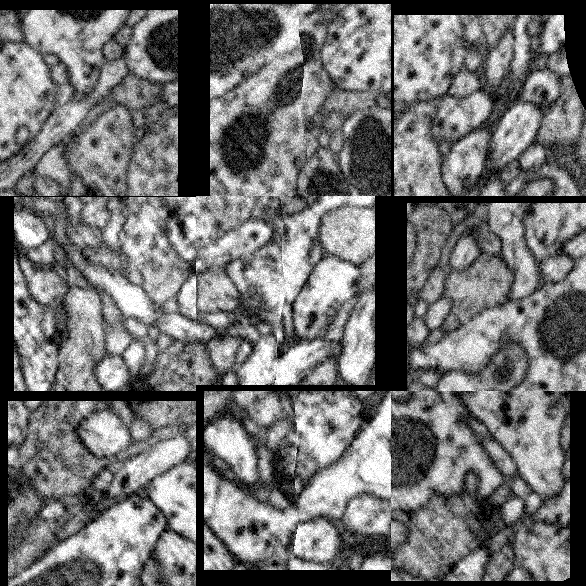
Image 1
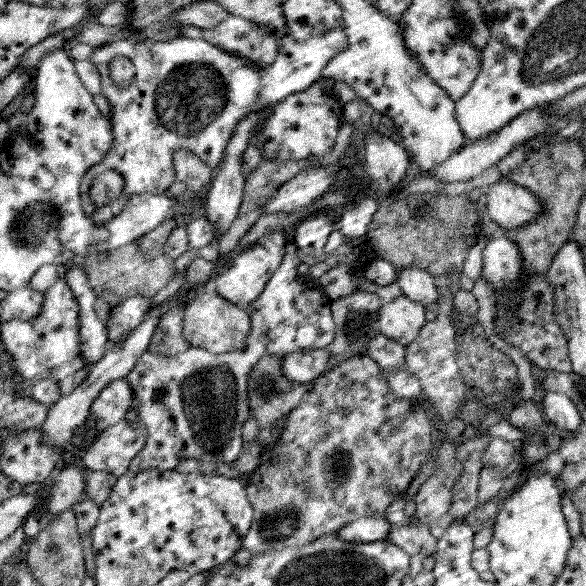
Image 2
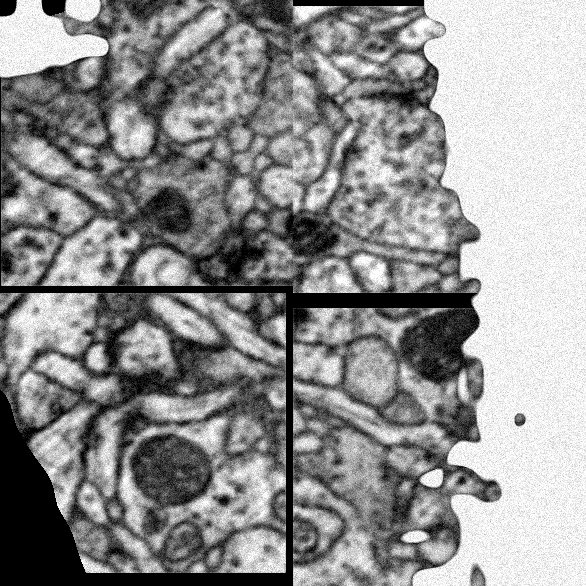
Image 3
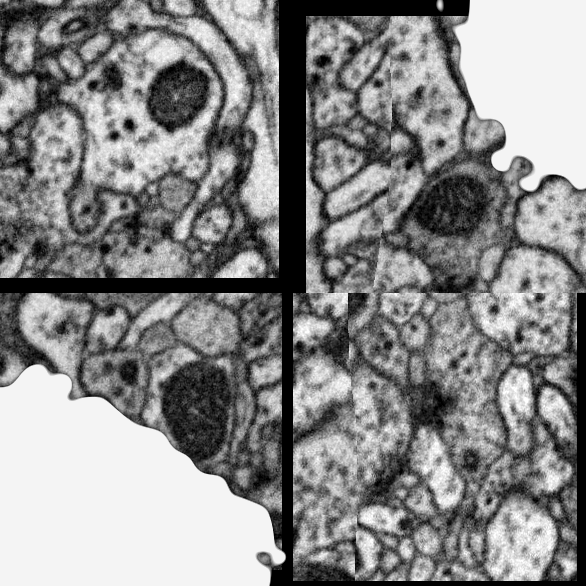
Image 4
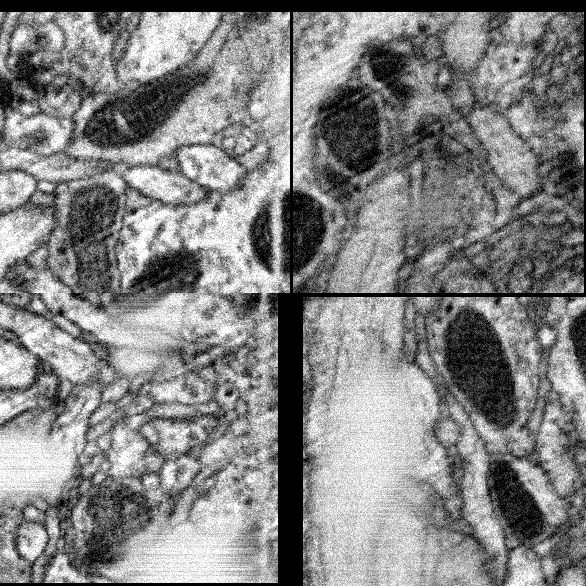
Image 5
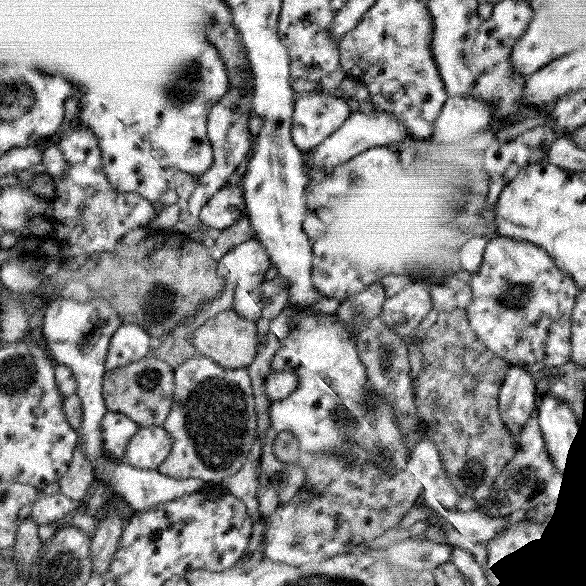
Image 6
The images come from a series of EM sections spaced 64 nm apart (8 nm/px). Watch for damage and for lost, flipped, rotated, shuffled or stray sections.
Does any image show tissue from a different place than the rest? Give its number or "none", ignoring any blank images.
5

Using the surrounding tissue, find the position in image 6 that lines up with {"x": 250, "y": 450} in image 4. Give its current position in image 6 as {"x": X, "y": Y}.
{"x": 270, "y": 462}

